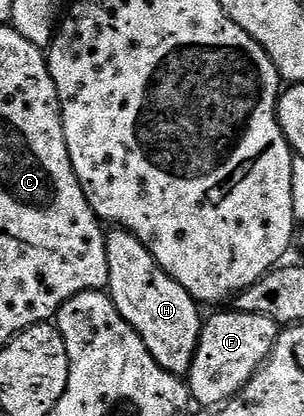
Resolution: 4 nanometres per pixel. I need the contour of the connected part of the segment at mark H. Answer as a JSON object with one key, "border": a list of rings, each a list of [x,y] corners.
{"border":[[[112,229],[106,239],[109,293],[117,312],[121,312],[123,319],[138,332],[145,348],[149,348],[153,360],[157,360],[161,368],[176,376],[187,375],[205,321],[204,315],[199,315],[200,303],[159,267],[145,244],[141,244],[129,230]]]}

